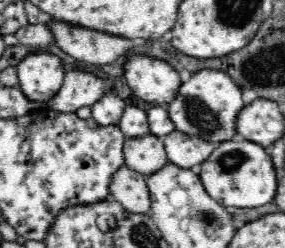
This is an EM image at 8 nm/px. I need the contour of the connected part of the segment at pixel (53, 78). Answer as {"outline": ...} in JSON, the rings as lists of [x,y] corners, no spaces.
{"outline":[[[31,53],[17,65],[17,89],[32,105],[45,106],[63,86],[65,71],[61,59],[49,53]]]}

